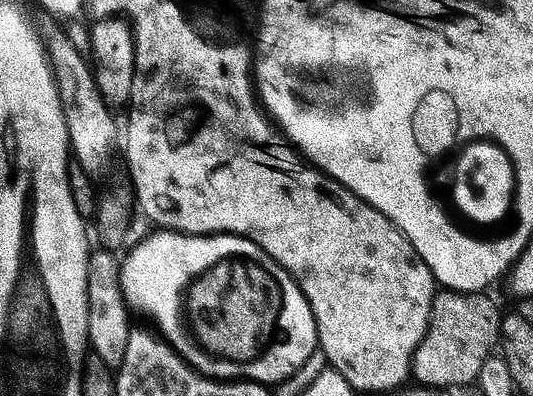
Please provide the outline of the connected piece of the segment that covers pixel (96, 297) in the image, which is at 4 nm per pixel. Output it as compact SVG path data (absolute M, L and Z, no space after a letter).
M106 250L92 251L89 262L89 278L87 279L89 338L91 339L89 348L94 359L105 362L107 367L112 370L118 370L125 362L125 354L129 350L129 338L133 331L133 325L131 325L133 316L121 290L120 267L121 264L116 253Z

